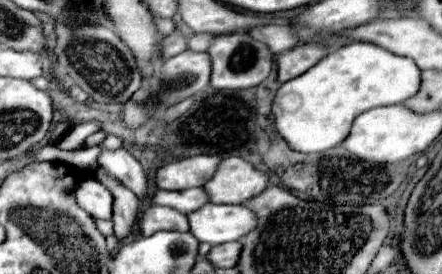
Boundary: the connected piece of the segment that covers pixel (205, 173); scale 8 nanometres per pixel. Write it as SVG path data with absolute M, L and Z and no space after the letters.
M195 155L187 159L173 161L159 169L157 185L161 189L189 189L189 187L203 187L219 169L223 157L219 155Z

